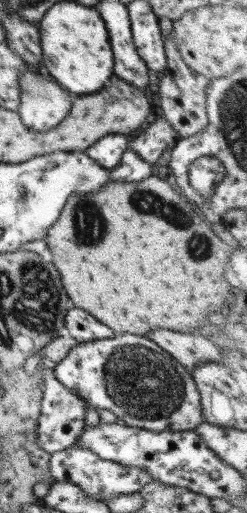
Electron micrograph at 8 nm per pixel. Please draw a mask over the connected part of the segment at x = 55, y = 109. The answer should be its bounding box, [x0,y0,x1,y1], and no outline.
[16,70,75,132]

